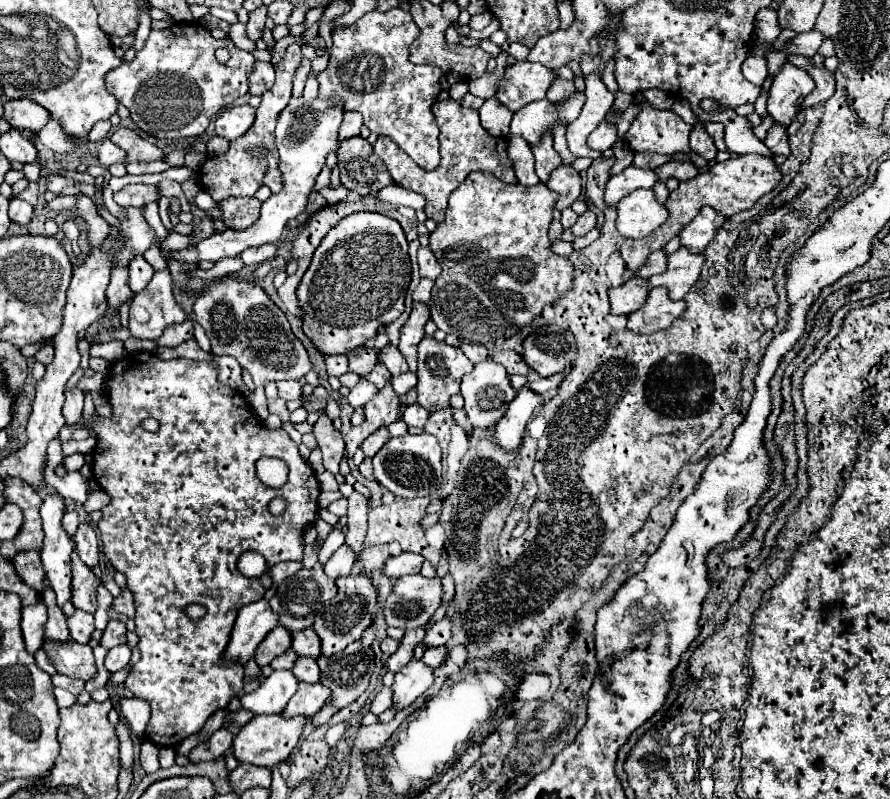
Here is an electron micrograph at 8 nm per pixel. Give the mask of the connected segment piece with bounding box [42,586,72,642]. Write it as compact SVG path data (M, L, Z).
M48 586L42 592L42 600L48 606L48 622L46 622L46 640L56 640L56 642L72 642L72 636L68 634L66 628L66 616L56 604L56 594Z

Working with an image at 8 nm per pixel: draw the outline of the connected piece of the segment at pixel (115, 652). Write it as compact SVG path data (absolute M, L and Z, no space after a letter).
M120 644L120 646L108 650L104 666L110 672L118 672L118 670L122 670L128 664L128 660L130 660L130 648L128 648L128 644Z

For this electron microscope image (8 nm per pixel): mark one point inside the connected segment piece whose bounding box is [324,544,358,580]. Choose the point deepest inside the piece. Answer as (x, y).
(341, 563)

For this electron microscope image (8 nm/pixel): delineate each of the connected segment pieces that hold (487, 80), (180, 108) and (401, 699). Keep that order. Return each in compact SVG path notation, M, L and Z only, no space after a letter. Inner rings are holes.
M500 54L496 58L496 68L492 72L486 72L482 78L472 80L472 84L468 84L470 92L474 96L480 96L484 100L488 98L496 98L496 92L498 92L498 86L500 86L500 80L504 78L504 72L506 72L506 58L508 54Z
M174 24L166 30L152 30L144 48L136 52L136 58L132 62L122 62L122 66L108 72L106 86L116 96L116 100L130 110L130 118L140 130L160 140L180 140L200 136L208 128L212 116L220 114L224 108L228 108L248 92L248 76L254 70L254 64L256 58L250 52L236 48L230 38L214 40L212 34L200 24ZM218 48L226 48L230 52L230 60L226 64L220 64L214 58L214 52Z
M412 658L400 672L394 676L394 706L406 708L420 694L424 694L434 684L434 668L428 668L422 658Z

